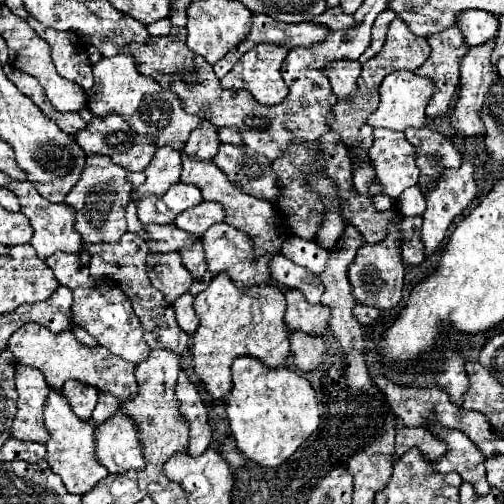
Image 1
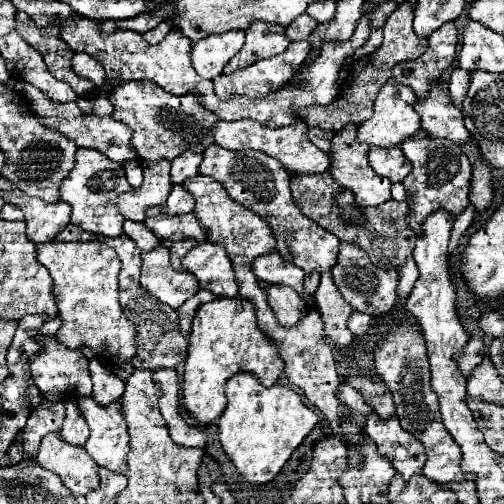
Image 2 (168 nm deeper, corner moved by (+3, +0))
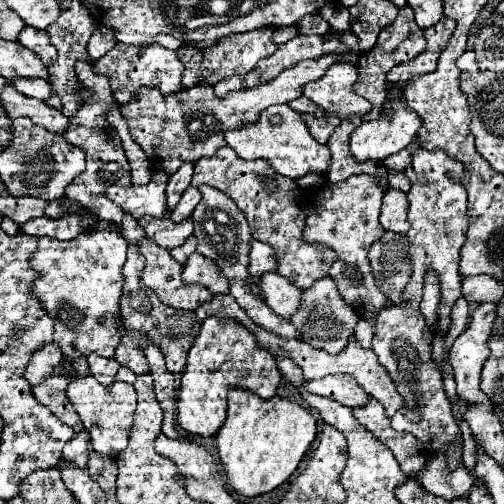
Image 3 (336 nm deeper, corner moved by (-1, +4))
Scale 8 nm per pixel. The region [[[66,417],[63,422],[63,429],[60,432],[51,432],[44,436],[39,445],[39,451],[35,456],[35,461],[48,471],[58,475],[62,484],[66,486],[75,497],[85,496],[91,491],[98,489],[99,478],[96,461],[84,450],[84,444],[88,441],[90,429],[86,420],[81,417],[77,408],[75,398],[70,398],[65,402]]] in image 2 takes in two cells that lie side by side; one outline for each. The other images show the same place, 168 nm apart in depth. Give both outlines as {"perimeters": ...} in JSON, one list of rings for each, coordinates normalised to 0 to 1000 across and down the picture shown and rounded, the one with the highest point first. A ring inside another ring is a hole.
{"perimeters":[[[[139,790],[129,798],[131,827],[125,837],[125,851],[117,857],[117,867],[137,883],[167,887],[179,863],[179,851],[171,833],[161,827],[153,810],[149,790]]],[[[101,857],[85,867],[69,915],[79,927],[115,942],[149,986],[190,974],[198,962],[190,915],[167,887],[123,875],[117,857]]]]}

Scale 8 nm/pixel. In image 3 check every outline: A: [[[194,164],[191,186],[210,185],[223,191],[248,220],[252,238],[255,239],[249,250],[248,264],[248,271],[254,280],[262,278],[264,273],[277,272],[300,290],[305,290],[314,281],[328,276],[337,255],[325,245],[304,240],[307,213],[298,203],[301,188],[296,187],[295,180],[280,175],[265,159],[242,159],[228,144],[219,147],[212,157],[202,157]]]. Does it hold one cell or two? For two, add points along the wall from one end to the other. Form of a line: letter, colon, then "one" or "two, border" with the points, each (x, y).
A: two, border (255, 240), (265, 242), (274, 251), (277, 271)

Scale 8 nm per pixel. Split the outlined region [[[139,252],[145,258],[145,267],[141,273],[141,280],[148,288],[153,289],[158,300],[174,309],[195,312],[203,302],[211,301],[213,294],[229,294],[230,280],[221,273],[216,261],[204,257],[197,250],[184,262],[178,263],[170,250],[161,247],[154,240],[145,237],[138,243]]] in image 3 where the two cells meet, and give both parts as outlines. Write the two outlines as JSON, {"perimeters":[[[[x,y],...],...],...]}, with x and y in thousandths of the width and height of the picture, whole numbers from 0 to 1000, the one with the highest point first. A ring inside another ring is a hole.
{"perimeters":[[[[288,470],[274,482],[276,500],[288,512],[288,530],[280,542],[280,556],[294,571],[304,573],[313,595],[345,613],[377,615],[387,619],[403,599],[419,597],[423,583],[397,563],[367,563],[361,554],[361,524],[353,522],[337,496],[319,490],[306,476]]],[[[391,496],[365,520],[361,554],[367,563],[397,563],[421,583],[454,583],[456,556],[438,542],[429,518]]]]}

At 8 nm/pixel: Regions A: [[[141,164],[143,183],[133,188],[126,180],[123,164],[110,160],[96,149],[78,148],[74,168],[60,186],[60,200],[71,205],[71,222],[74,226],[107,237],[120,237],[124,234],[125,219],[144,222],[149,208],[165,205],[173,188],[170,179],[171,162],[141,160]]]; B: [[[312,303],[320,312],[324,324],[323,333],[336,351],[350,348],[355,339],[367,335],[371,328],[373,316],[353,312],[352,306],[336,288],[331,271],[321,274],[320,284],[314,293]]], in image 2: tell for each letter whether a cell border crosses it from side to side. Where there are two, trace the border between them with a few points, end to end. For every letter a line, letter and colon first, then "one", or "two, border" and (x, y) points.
A: two, border (133, 188), (120, 193), (115, 199), (115, 206), (125, 218)
B: two, border (352, 311), (347, 318), (346, 327), (356, 338)

